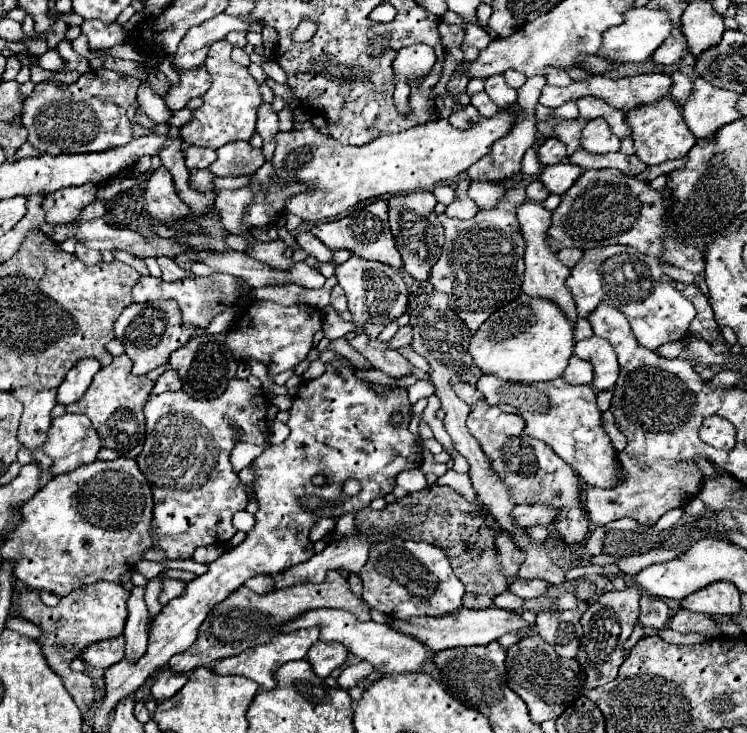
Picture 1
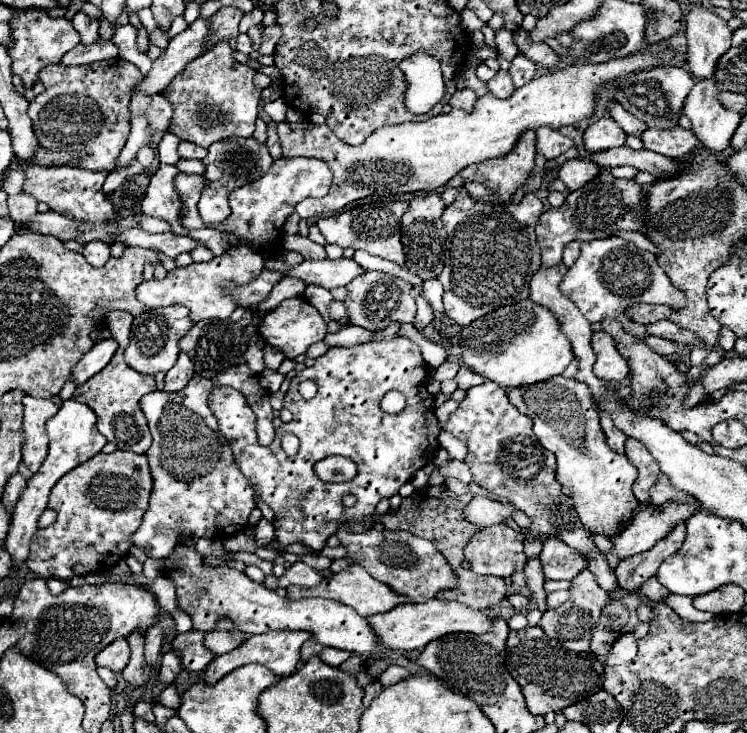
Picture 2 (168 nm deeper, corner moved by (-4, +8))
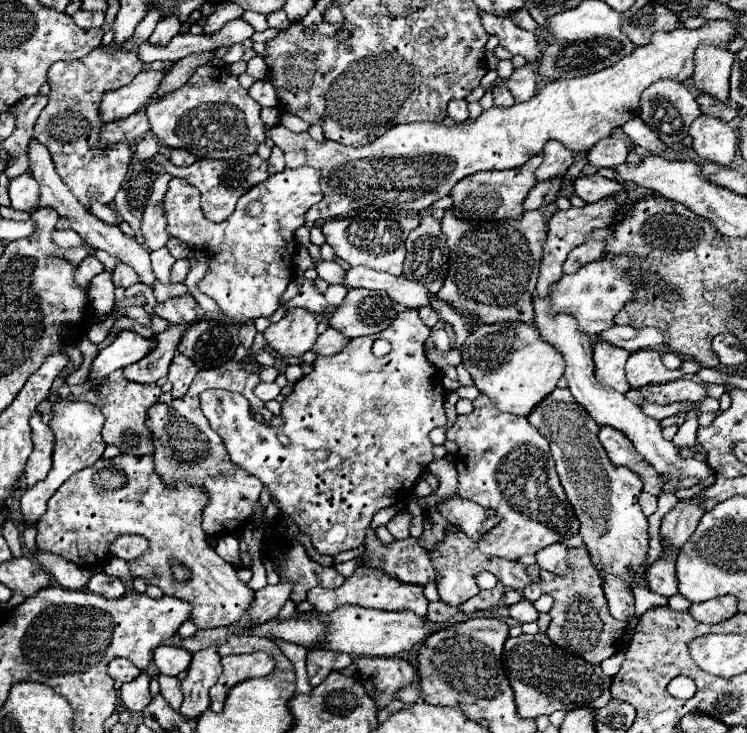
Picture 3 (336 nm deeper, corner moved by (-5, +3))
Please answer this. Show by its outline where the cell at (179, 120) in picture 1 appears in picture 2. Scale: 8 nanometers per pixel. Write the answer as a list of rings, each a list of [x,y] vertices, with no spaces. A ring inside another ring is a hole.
[[[154,94],[150,100],[150,108],[146,110],[146,118],[148,118],[150,128],[164,132],[170,124],[170,116],[172,116],[170,102],[162,94]]]

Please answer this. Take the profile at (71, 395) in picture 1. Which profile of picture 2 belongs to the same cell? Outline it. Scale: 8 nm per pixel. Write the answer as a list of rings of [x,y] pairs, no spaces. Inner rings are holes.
[[[114,338],[96,342],[90,352],[74,366],[72,370],[72,380],[76,384],[84,384],[86,380],[90,380],[94,374],[98,374],[114,356],[114,352],[118,350],[118,342]]]

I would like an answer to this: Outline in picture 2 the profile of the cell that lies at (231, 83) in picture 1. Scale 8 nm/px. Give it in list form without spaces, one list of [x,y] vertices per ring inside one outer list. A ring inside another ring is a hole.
[[[218,42],[204,56],[192,60],[162,92],[162,96],[174,104],[174,116],[170,120],[168,132],[202,148],[208,148],[216,140],[250,138],[260,110],[262,92],[252,84],[254,74],[256,72],[250,66],[232,58],[232,48],[228,42]]]

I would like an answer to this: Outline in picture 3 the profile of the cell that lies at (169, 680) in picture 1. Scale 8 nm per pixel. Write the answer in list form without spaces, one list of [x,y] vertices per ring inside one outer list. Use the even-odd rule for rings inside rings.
[[[159,645],[153,653],[153,661],[159,667],[163,675],[179,675],[185,671],[191,663],[191,653],[185,651],[183,647],[169,647],[169,645]]]

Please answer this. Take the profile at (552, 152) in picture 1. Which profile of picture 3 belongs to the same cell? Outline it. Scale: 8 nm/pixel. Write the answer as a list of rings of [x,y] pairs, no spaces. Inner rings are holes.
[[[547,141],[543,147],[543,163],[537,169],[537,179],[545,181],[545,179],[553,179],[557,175],[563,175],[573,163],[573,155],[571,151],[559,143],[559,141]]]

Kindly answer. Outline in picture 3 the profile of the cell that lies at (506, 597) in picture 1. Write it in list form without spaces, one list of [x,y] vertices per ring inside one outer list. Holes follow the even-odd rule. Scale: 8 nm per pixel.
[[[521,599],[519,603],[511,605],[511,607],[509,607],[509,615],[511,615],[517,623],[537,621],[537,617],[539,617],[537,609],[535,609],[535,607],[533,607],[533,603],[531,603],[531,601],[527,601],[527,599]]]

